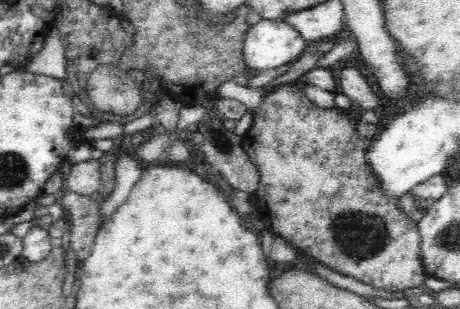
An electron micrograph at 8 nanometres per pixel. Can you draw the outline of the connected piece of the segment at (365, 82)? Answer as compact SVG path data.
M343 67L336 78L335 93L341 93L351 99L354 106L364 111L375 110L381 106L379 92L371 83L369 77L364 77L353 67Z

